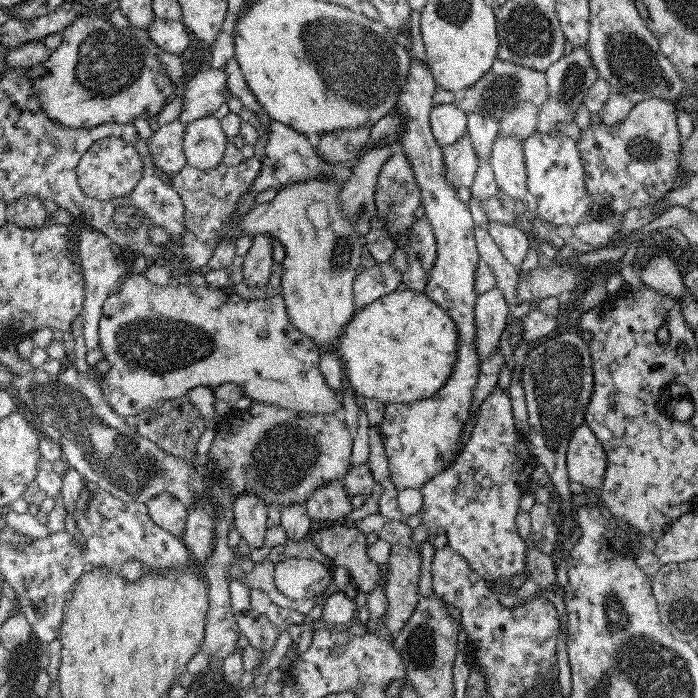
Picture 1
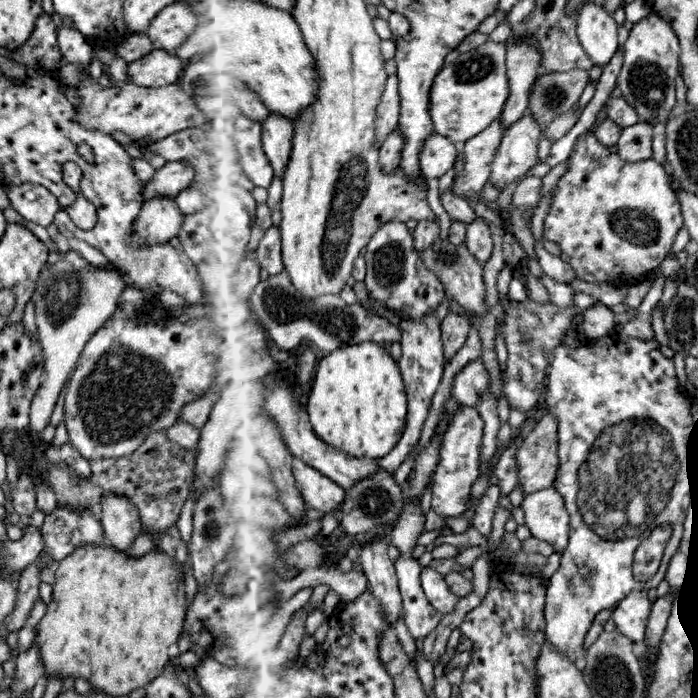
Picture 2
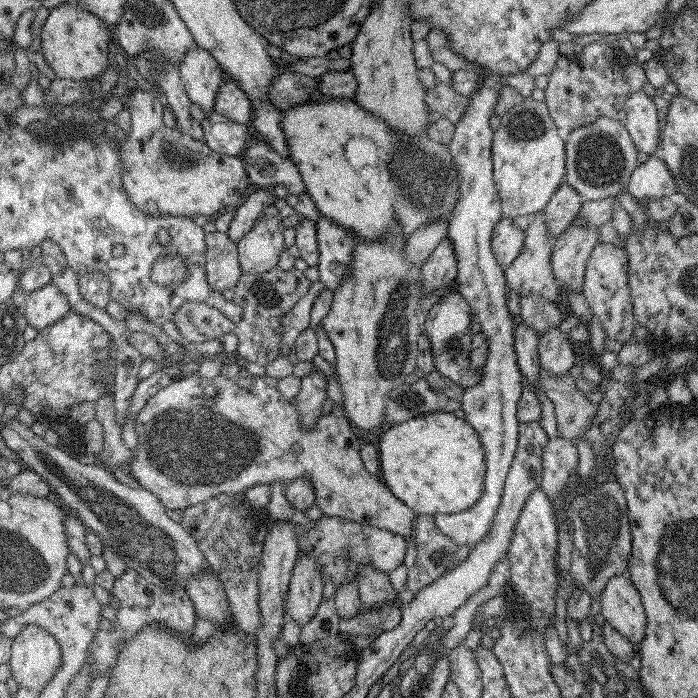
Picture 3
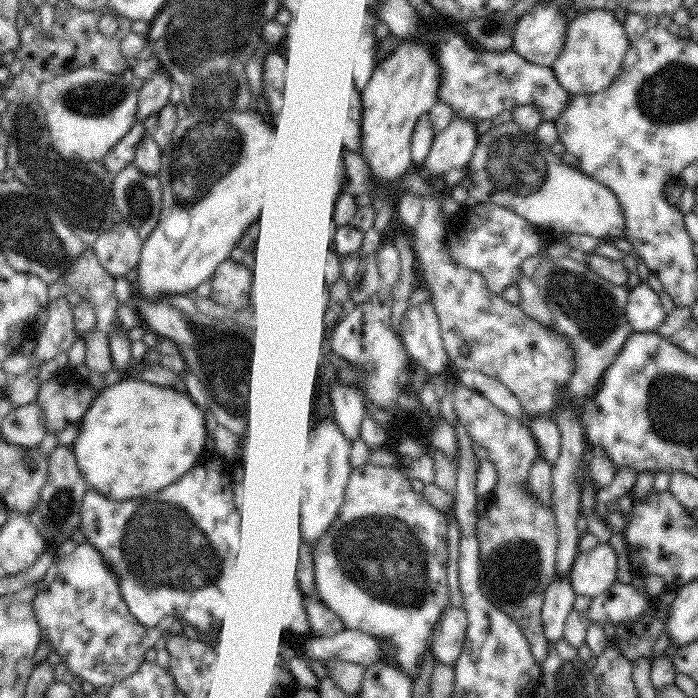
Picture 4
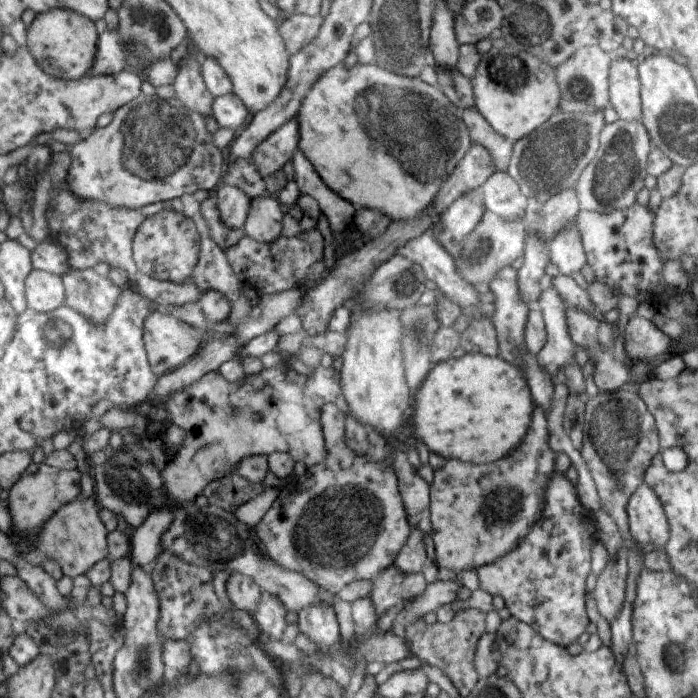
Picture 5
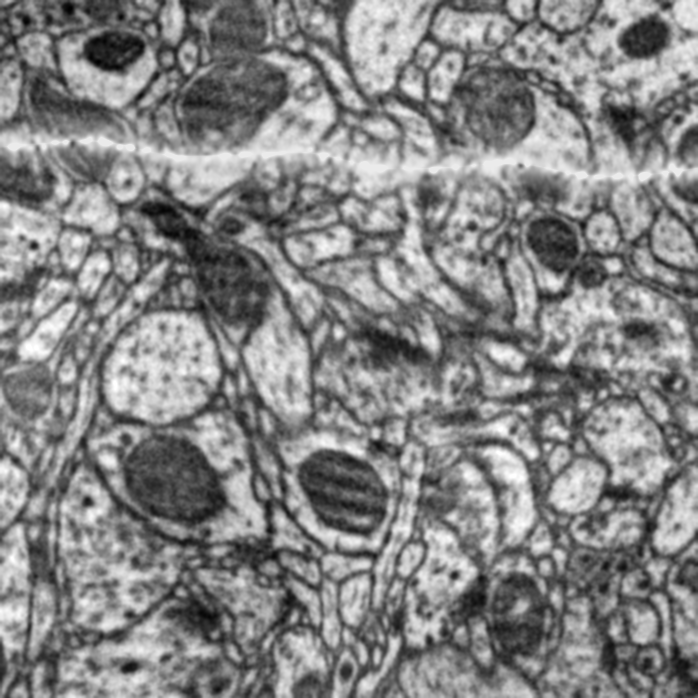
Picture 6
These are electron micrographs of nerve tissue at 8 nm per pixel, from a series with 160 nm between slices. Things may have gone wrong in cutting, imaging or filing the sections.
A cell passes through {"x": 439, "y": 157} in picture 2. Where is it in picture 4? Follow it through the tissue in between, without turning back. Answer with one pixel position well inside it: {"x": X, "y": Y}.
{"x": 119, "y": 250}

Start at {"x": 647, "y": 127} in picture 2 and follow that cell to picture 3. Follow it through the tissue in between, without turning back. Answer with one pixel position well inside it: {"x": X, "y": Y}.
{"x": 688, "y": 219}

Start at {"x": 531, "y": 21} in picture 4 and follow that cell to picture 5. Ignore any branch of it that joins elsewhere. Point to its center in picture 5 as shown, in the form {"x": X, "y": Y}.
{"x": 109, "y": 59}

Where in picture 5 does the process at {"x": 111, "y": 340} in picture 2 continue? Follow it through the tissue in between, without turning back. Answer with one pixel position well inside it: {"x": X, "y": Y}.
{"x": 278, "y": 411}

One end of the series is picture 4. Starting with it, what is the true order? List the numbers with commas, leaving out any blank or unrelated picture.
4, 6, 5, 1, 3, 2

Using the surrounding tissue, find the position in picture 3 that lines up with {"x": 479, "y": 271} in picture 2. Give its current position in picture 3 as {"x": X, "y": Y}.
{"x": 550, "y": 354}

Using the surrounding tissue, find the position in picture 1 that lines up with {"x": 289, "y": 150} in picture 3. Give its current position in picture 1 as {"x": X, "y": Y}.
{"x": 222, "y": 37}

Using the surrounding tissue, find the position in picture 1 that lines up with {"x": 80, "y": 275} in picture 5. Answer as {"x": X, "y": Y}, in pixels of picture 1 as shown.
{"x": 24, "y": 201}

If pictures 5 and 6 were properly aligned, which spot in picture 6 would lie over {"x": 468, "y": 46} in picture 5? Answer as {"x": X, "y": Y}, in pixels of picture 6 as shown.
{"x": 166, "y": 23}

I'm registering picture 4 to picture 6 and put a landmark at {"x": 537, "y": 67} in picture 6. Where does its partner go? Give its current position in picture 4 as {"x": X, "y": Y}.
{"x": 558, "y": 122}

